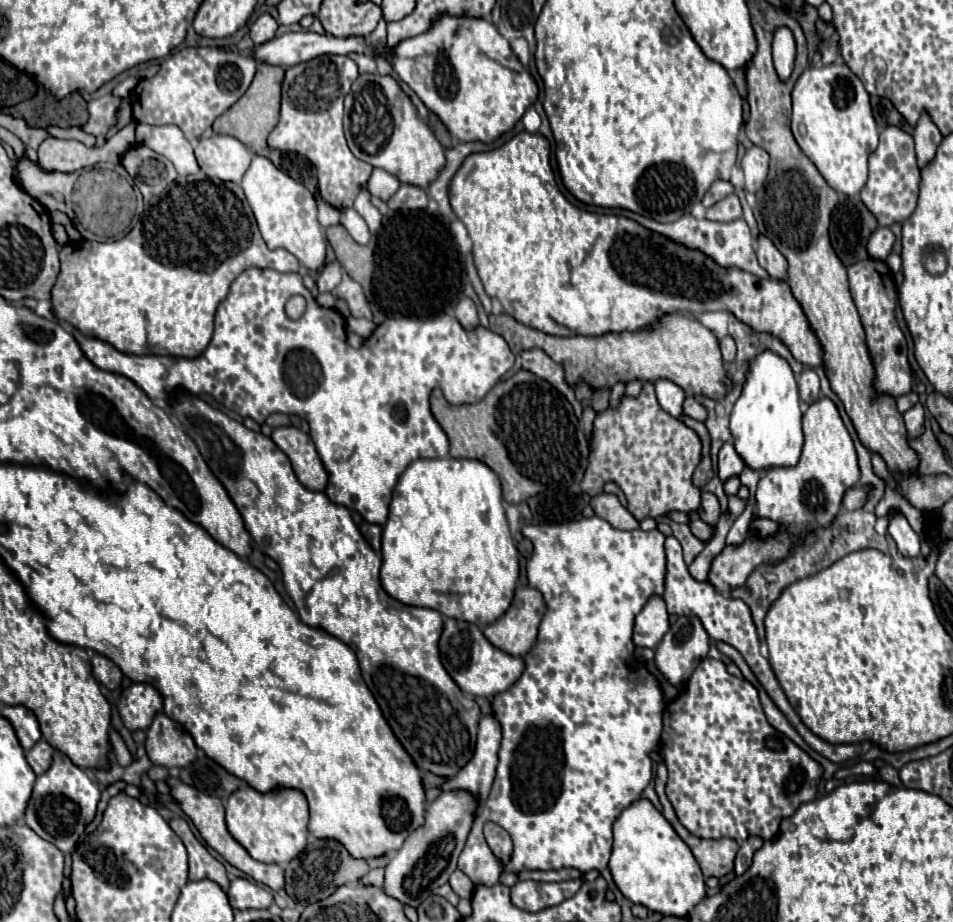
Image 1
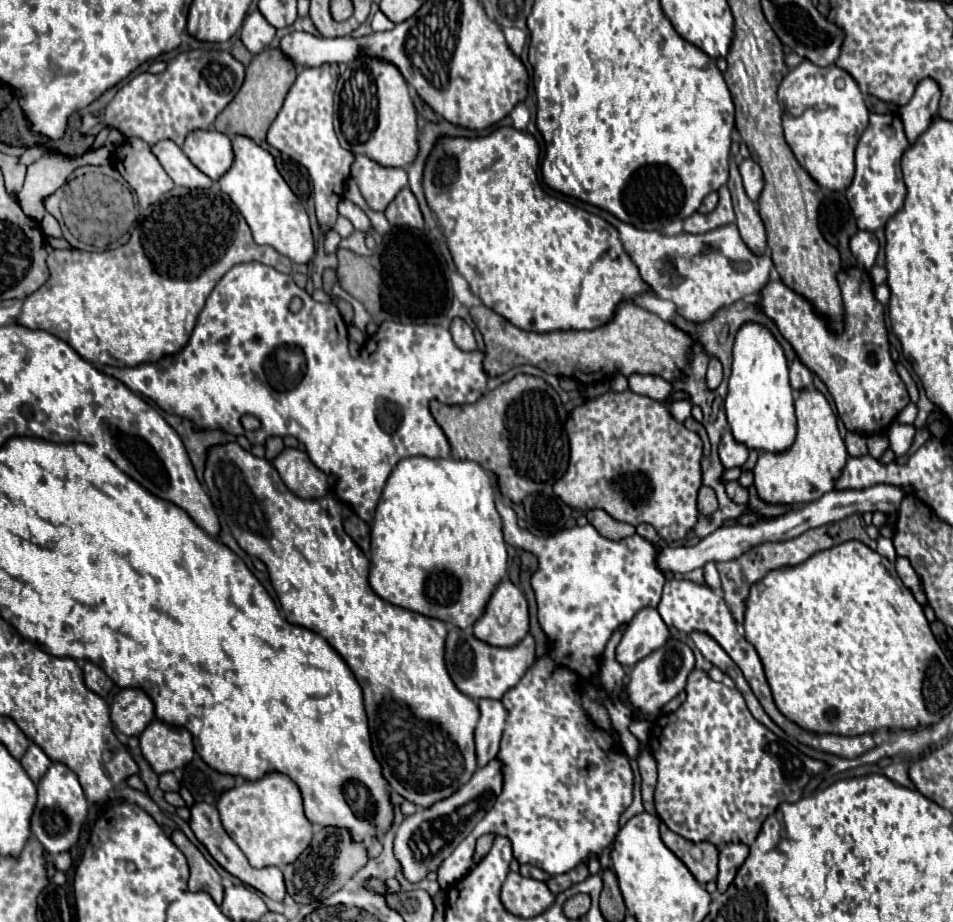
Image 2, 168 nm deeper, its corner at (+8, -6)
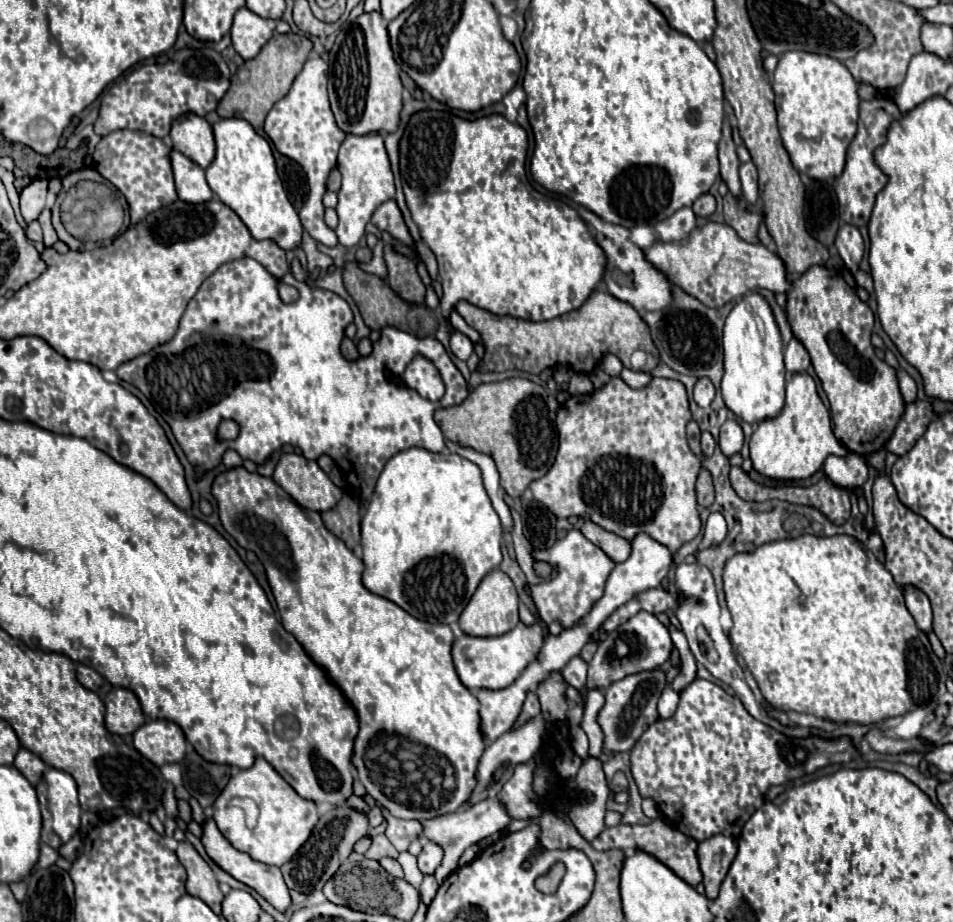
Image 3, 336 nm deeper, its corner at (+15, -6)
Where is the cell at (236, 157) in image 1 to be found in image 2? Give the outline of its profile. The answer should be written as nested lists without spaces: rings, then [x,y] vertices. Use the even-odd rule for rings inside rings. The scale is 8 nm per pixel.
[[[215,129],[191,131],[185,139],[183,153],[213,181],[217,181],[233,163],[231,139]]]

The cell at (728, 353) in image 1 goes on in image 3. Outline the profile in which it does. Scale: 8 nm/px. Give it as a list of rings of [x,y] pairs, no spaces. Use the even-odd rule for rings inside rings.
[[[700,377],[694,385],[694,401],[700,405],[700,407],[710,407],[714,399],[714,385],[708,377]]]

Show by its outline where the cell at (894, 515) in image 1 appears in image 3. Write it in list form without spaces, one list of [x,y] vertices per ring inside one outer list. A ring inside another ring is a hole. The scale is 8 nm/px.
[[[904,585],[902,593],[904,593],[906,607],[908,607],[910,615],[916,619],[918,627],[924,633],[928,633],[932,629],[932,609],[930,609],[928,597],[920,589],[916,589],[914,585]]]

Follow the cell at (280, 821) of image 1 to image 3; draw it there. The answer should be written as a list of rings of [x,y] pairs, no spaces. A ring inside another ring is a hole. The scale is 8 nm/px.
[[[262,757],[256,759],[256,763],[250,769],[238,771],[224,791],[218,795],[218,799],[212,805],[214,821],[218,823],[218,829],[224,833],[224,837],[230,841],[230,845],[242,853],[248,853],[254,861],[282,867],[292,859],[292,855],[304,845],[308,835],[312,833],[316,825],[316,805],[308,803],[306,799],[300,799],[296,791],[278,775],[278,771]],[[232,797],[250,797],[260,807],[260,817],[254,829],[248,829],[246,825],[236,825],[234,809],[228,807]]]

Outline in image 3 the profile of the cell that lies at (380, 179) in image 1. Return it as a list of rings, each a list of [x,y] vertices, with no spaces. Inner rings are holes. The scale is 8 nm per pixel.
[[[348,135],[338,153],[338,169],[342,173],[342,187],[338,191],[338,243],[344,247],[358,245],[364,235],[364,227],[370,221],[376,207],[394,197],[394,175],[390,169],[390,159],[384,149],[384,139],[380,135],[364,135],[364,139],[356,139]]]

